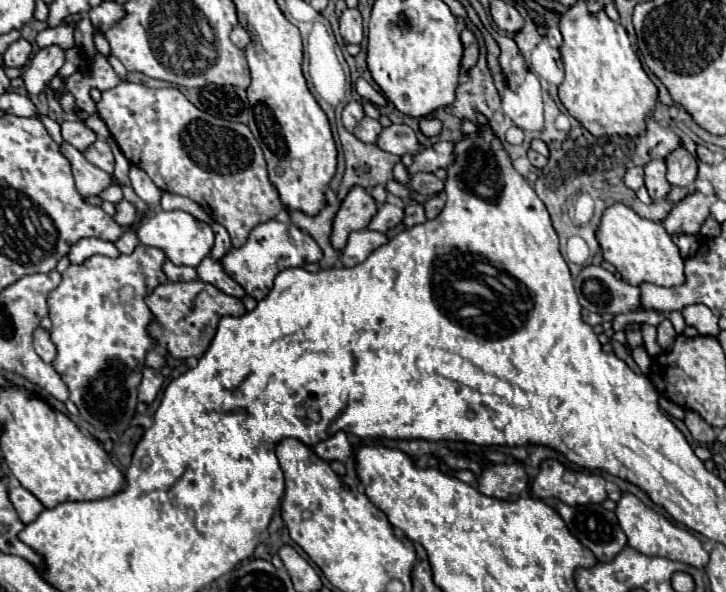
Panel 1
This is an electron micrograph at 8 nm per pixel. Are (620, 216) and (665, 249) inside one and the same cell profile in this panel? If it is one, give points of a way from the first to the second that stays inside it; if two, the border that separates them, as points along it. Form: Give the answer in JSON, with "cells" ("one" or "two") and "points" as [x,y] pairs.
{"cells":"one","points":[[640,234],[661,236]]}

